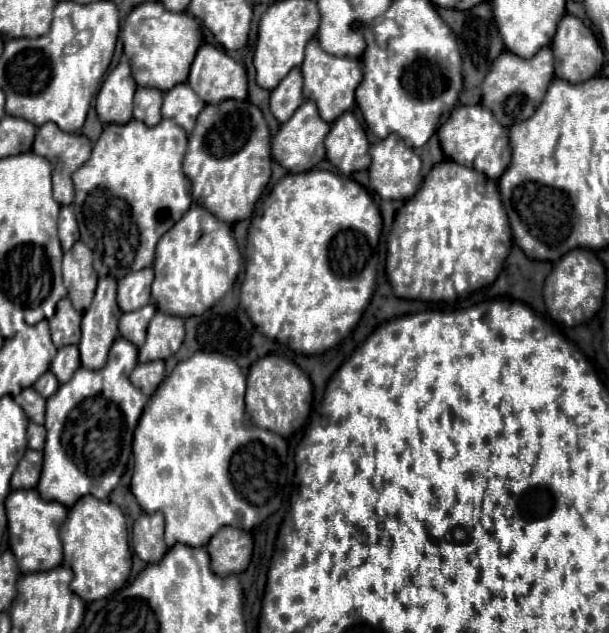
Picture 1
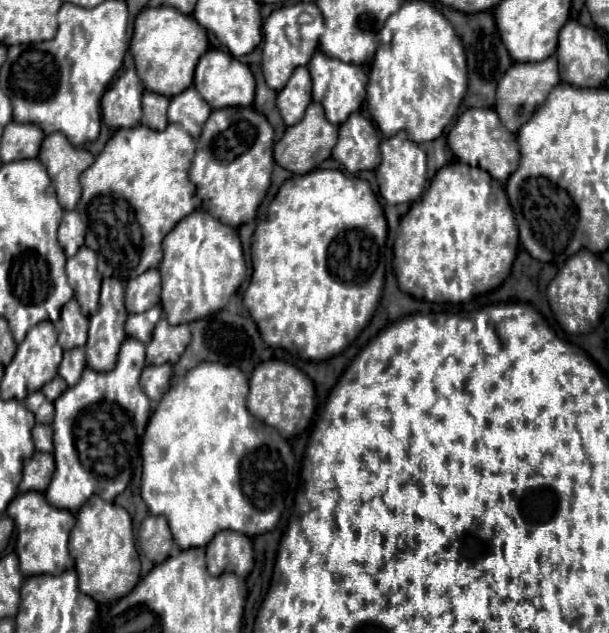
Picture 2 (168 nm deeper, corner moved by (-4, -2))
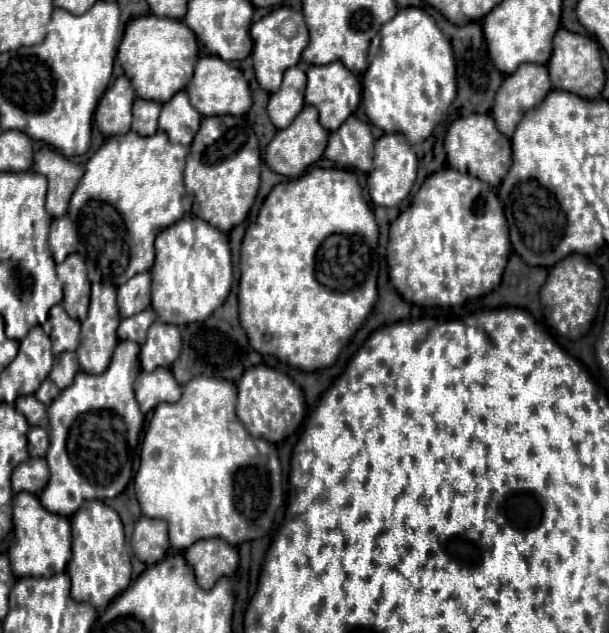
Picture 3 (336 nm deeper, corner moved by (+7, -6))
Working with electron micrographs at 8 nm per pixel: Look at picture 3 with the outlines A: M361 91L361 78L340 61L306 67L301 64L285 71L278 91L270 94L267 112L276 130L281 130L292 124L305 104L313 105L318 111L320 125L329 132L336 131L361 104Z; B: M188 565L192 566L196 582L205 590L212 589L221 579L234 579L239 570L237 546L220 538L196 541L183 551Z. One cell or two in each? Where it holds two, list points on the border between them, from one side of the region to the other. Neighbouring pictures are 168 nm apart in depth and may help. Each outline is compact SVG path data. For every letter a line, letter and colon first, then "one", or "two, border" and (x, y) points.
A: two, border (306, 67), (304, 70), (306, 78), (304, 90), (305, 103)
B: one

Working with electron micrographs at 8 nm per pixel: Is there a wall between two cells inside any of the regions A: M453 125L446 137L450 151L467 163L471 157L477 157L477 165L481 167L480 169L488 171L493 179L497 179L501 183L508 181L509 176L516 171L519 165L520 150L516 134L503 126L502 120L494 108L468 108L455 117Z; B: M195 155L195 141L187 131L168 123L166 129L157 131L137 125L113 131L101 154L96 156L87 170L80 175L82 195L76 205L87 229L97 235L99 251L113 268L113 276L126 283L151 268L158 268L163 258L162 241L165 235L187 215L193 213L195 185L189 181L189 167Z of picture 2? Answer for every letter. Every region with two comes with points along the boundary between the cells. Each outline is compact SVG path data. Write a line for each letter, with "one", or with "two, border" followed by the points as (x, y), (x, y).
A: one
B: one

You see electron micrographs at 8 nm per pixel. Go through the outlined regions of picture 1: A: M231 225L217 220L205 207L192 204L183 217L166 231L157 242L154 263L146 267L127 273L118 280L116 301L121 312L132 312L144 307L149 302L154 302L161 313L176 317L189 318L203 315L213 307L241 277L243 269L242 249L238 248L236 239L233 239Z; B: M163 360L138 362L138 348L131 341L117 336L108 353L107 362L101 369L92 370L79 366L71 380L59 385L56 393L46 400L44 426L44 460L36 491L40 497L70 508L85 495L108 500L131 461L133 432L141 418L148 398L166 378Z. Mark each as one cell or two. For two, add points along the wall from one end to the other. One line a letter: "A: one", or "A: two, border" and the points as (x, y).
A: two, border (152, 267), (151, 284), (152, 301)
B: two, border (138, 362), (130, 372), (129, 380), (147, 398)

